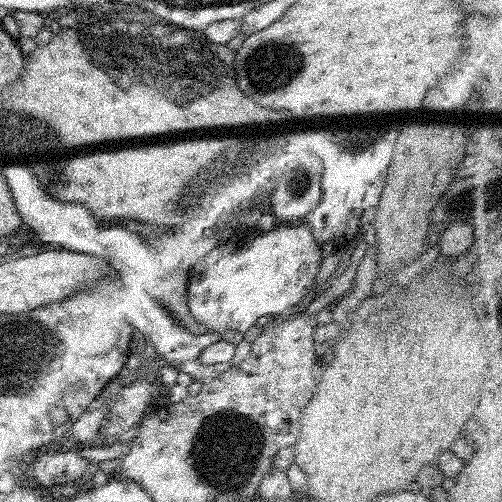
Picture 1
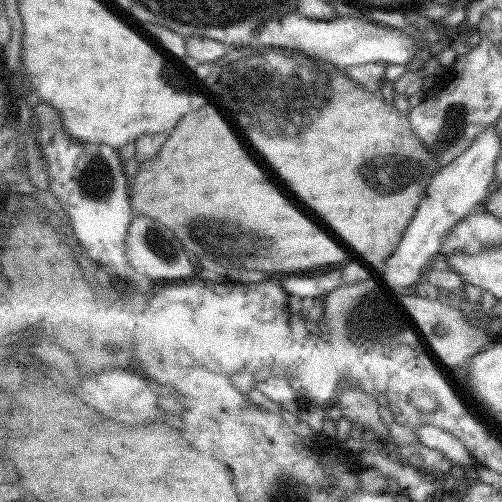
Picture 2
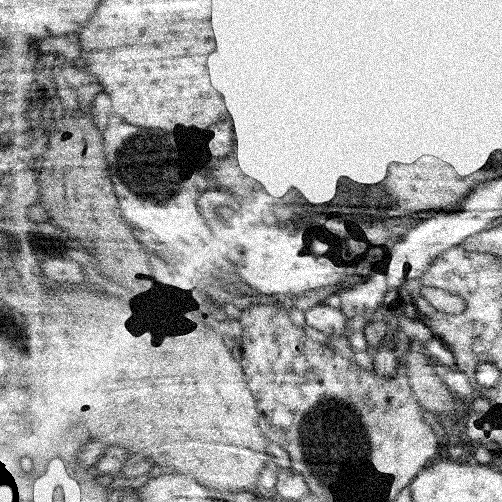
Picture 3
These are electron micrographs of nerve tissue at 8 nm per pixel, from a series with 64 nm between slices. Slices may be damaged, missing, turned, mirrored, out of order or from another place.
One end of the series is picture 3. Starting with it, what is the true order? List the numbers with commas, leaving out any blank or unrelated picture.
3, 1, 2

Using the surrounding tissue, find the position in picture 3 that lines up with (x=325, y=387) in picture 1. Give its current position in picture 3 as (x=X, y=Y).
(x=234, y=380)

